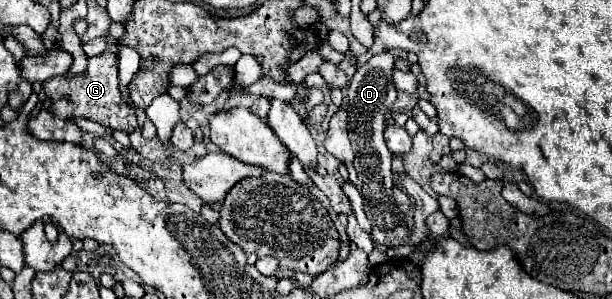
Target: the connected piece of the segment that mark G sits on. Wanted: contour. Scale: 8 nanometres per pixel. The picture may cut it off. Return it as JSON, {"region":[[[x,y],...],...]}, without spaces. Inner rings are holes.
{"region":[[[104,52],[94,58],[88,58],[88,68],[74,78],[68,78],[66,74],[52,76],[42,84],[48,100],[50,100],[50,114],[64,118],[64,120],[76,120],[76,118],[88,118],[100,124],[110,126],[112,130],[132,132],[138,126],[134,106],[126,104],[118,90],[118,56],[114,52]]]}

